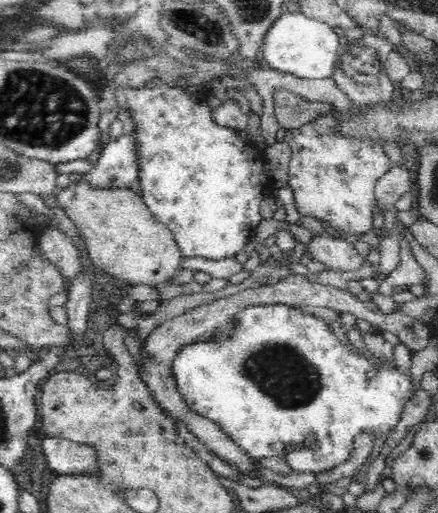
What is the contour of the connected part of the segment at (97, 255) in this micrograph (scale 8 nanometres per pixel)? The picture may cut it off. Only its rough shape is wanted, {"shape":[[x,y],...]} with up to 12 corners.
{"shape":[[84,178],[55,204],[99,272],[167,284],[184,256],[132,189]]}

